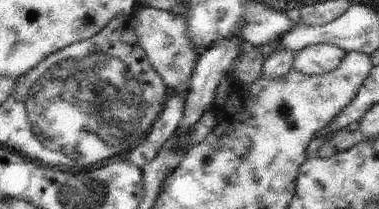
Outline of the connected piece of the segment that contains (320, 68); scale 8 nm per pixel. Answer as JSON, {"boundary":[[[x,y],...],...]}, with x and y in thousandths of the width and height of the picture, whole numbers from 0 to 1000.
{"boundary":[[[865,206],[813,215],[778,268],[773,325],[805,359],[847,359],[881,335],[918,254]]]}

